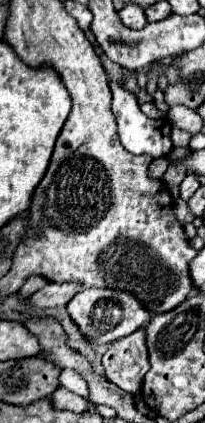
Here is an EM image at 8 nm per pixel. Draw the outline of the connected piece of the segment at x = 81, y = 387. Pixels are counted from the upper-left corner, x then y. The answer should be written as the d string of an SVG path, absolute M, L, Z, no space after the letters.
M62 369L59 380L62 386L88 399L89 389L87 388L87 383L74 370Z

